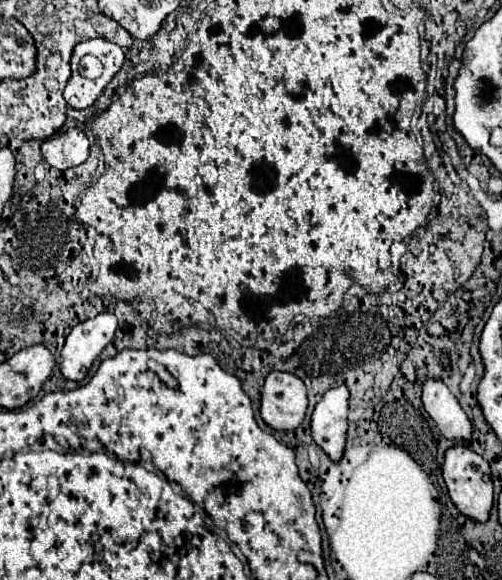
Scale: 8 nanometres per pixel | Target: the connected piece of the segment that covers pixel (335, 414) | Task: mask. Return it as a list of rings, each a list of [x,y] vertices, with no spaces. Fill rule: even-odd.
[[[339,385],[323,395],[323,399],[315,405],[311,417],[313,439],[333,461],[339,461],[345,451],[347,413],[349,413],[349,389],[347,385]]]

